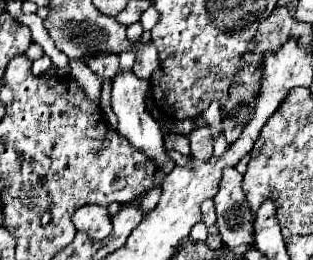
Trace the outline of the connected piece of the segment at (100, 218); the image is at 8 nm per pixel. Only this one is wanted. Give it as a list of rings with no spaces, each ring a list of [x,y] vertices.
[[[84,205],[76,209],[72,215],[72,223],[76,231],[86,233],[92,241],[104,241],[104,237],[108,237],[112,231],[108,211],[100,205]]]

